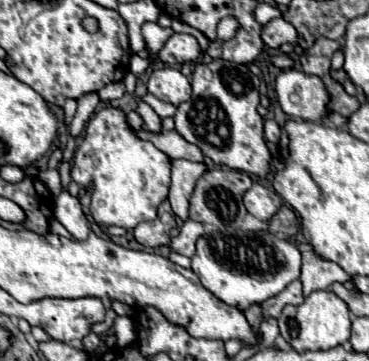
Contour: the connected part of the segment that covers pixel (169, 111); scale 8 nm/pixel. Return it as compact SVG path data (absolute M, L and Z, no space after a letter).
M145 95L145 97L139 97L137 100L147 101L151 107L153 107L153 111L163 119L163 117L173 117L175 115L175 107L171 105L171 103L167 103L165 101L159 101L157 97L153 97L153 95Z

